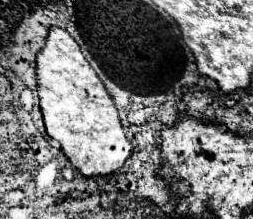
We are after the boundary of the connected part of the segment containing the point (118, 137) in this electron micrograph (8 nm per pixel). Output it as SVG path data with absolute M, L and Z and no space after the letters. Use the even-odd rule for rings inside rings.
M52 27L44 49L36 57L36 63L38 95L48 135L60 143L64 155L82 175L94 177L118 171L130 157L132 143L122 129L112 97L82 55L78 43L68 31Z

